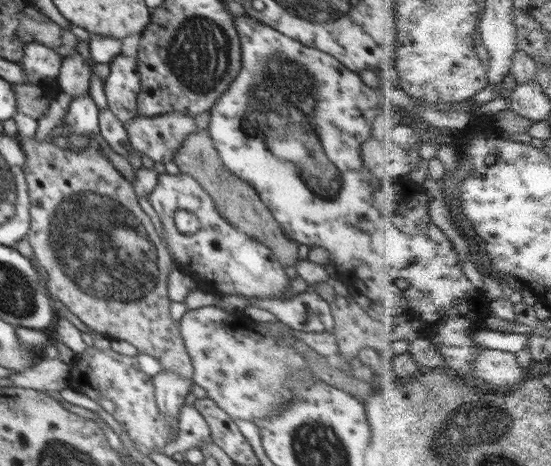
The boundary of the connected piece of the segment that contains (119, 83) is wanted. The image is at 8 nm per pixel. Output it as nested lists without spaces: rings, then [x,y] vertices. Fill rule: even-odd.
[[[121,53],[110,63],[110,75],[104,80],[108,108],[125,125],[138,116],[137,95],[141,88],[137,61]]]

